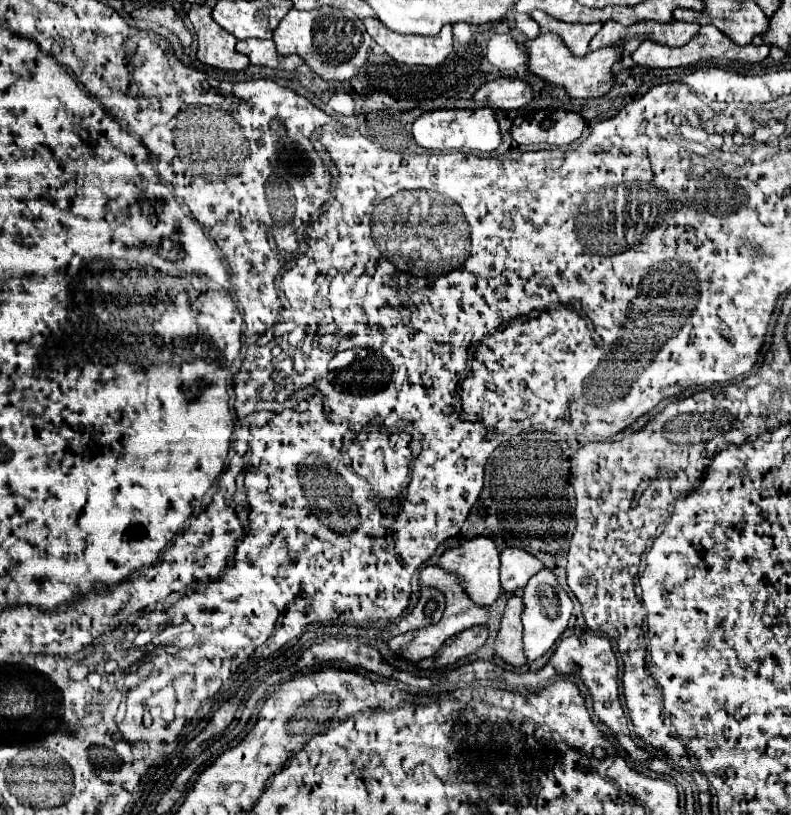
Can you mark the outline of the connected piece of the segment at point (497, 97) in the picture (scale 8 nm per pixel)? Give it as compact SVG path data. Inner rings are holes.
M499 77L491 83L485 83L475 95L475 101L489 101L493 107L503 111L513 111L525 107L533 99L533 91L525 81L517 78Z

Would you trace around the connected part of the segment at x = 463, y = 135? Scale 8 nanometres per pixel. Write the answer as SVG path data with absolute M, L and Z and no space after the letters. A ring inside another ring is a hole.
M489 107L479 109L439 109L423 113L413 123L413 139L419 147L443 151L443 149L461 149L467 153L489 153L501 145L499 125Z

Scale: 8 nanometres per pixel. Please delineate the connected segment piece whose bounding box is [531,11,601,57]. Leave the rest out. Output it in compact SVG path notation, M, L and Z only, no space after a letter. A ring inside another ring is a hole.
M533 11L531 13L531 19L541 27L541 29L547 29L551 33L557 33L561 37L561 41L569 47L569 51L575 55L575 57L581 57L585 55L589 49L589 41L591 37L601 29L601 23L589 23L589 25L581 25L581 23L563 23L563 21L557 21L553 17L549 17L547 13L541 13L541 11Z

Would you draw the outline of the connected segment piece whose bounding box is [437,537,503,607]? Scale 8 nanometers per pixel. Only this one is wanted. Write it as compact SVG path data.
M473 537L469 541L465 541L459 547L447 549L439 563L443 569L459 573L463 577L463 587L467 591L467 595L481 607L491 607L495 603L495 599L501 595L501 581L499 581L499 549L495 547L495 543L489 537Z

